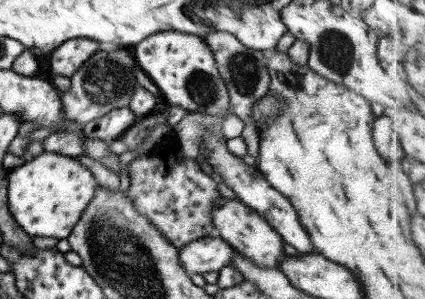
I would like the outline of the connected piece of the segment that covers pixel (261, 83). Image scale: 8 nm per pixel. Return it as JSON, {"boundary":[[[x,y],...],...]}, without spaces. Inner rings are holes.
{"boundary":[[[212,32],[204,35],[203,41],[211,50],[213,61],[215,61],[215,69],[219,71],[219,76],[223,78],[227,88],[230,101],[230,111],[235,114],[243,123],[240,136],[244,139],[246,145],[246,153],[254,157],[254,164],[258,163],[258,133],[250,118],[250,107],[268,93],[270,77],[267,75],[267,69],[263,67],[265,63],[265,52],[249,49],[244,44],[239,43],[231,34],[225,32]]]}

